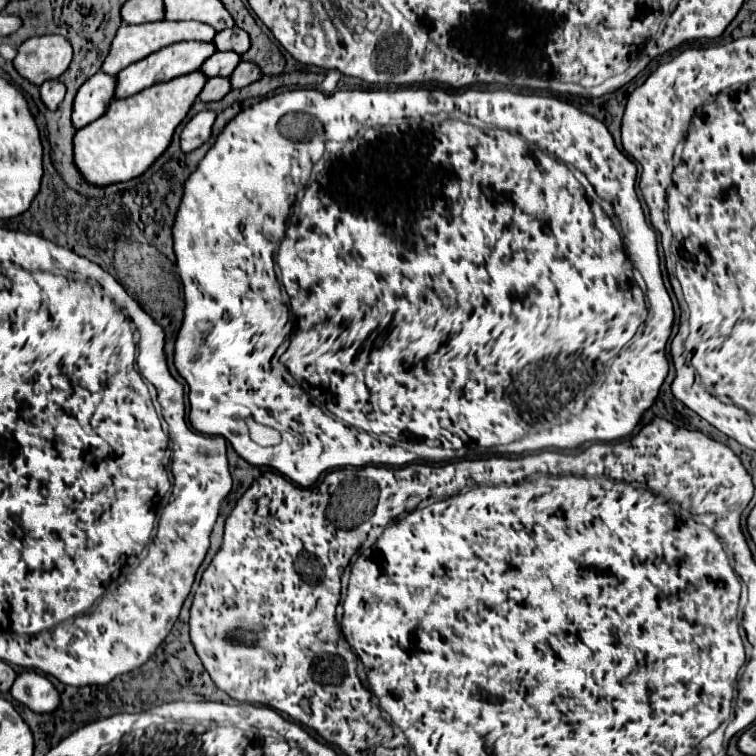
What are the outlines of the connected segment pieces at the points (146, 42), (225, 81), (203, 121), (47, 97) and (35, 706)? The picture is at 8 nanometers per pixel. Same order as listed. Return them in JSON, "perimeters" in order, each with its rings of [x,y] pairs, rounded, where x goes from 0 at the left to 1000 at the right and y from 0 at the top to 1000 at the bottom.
{"perimeters":[[[[206,28],[206,30],[188,30],[188,33],[161,33],[148,54],[146,70],[138,78],[138,94],[146,99],[156,99],[161,91],[167,91],[169,86],[196,75],[198,70],[222,62],[228,57],[235,54],[283,54],[286,49],[286,38],[275,30],[265,30],[265,28]]],[[[280,102],[275,104],[275,110],[270,112],[267,123],[265,123],[265,134],[291,134],[296,126],[304,123],[304,104],[302,102]]],[[[265,147],[262,152],[257,152],[249,165],[243,168],[241,179],[238,179],[238,189],[241,189],[241,200],[251,202],[257,197],[262,197],[267,189],[272,189],[280,179],[280,168],[286,160],[286,149],[283,147]]],[[[66,104],[53,115],[53,128],[69,147],[74,147],[74,142],[85,134],[85,126],[87,126],[87,112],[77,104]]],[[[34,888],[21,896],[13,911],[16,922],[32,930],[45,943],[69,943],[79,935],[79,919],[71,906],[48,888]]]]}

